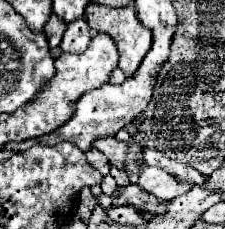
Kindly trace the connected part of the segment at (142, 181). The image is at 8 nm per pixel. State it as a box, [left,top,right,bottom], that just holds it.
[136,167,192,199]

